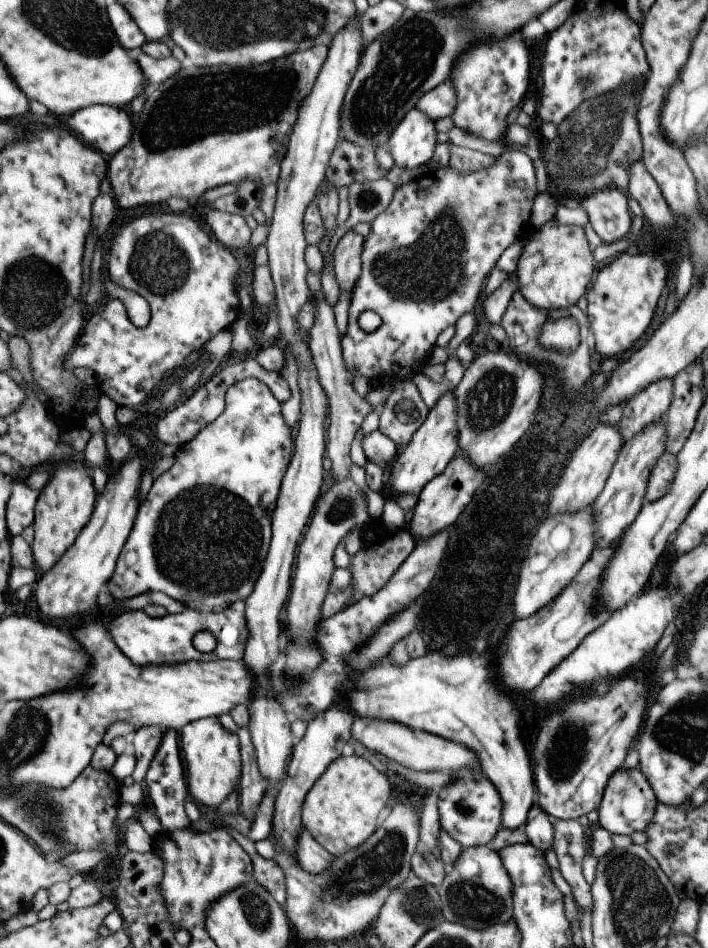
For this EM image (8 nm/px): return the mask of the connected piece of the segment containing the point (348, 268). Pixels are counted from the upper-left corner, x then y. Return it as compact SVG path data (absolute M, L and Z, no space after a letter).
M349 229L333 251L334 276L341 291L351 291L362 273L365 237Z

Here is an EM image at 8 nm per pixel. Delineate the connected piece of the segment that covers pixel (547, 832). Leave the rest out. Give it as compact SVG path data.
M537 804L529 808L528 814L529 816L521 826L521 829L528 838L528 843L537 850L544 852L552 845L551 816Z

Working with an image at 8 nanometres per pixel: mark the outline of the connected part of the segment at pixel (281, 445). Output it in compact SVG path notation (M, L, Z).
M257 377L246 378L228 391L226 409L222 416L211 425L207 425L207 428L203 429L192 441L179 447L179 450L174 455L175 462L173 466L164 473L161 473L153 481L150 491L140 506L138 520L135 521L133 532L130 534L130 540L126 542L126 548L119 557L114 577L107 584L113 601L123 602L147 593L165 593L189 609L195 609L204 613L220 613L229 609L237 601L246 601L251 596L259 577L262 576L262 570L266 565L266 558L268 557L272 541L272 514L270 517L267 516L265 510L271 504L274 504L274 510L277 506L282 490L282 482L286 477L287 469L290 468L295 448L296 431L293 428L296 426L289 428L287 422L283 420L281 403L266 382Z

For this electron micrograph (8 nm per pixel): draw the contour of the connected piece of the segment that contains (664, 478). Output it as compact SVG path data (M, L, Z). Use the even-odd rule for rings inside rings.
M663 453L654 467L651 469L647 479L644 502L655 502L662 497L672 483L676 469L676 456L674 454Z

